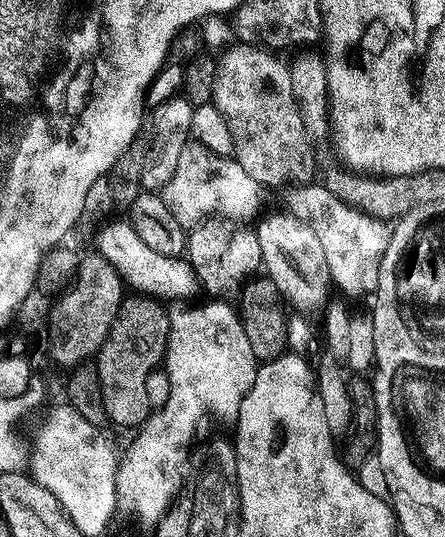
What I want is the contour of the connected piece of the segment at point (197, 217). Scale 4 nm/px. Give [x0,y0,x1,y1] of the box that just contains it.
[162,142,258,230]

